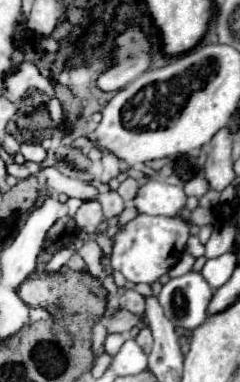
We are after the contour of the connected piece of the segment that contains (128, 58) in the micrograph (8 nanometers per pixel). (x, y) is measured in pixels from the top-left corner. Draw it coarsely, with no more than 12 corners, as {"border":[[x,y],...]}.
{"border":[[137,26],[119,34],[117,64],[99,76],[105,92],[149,70],[151,42]]}

